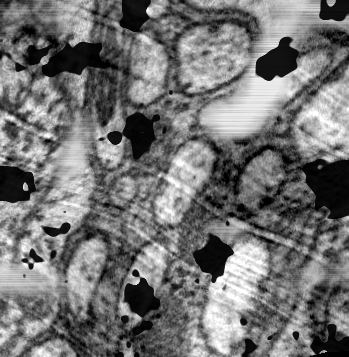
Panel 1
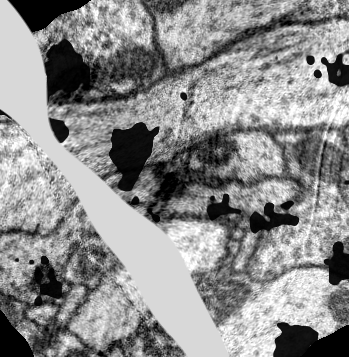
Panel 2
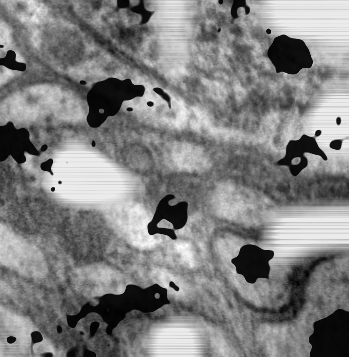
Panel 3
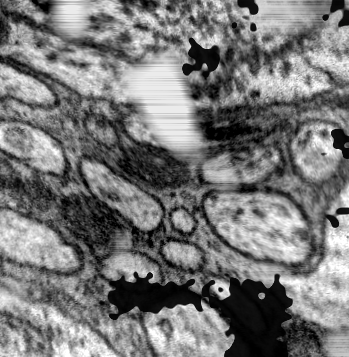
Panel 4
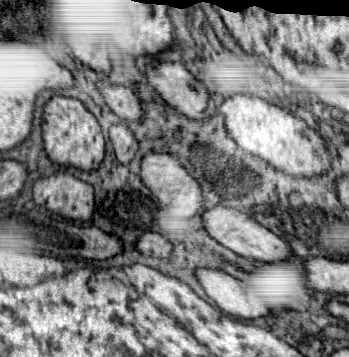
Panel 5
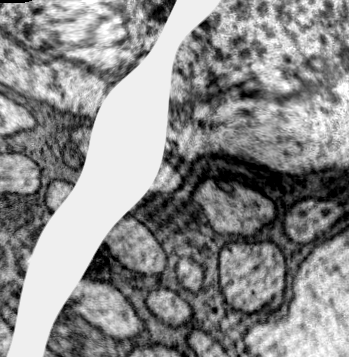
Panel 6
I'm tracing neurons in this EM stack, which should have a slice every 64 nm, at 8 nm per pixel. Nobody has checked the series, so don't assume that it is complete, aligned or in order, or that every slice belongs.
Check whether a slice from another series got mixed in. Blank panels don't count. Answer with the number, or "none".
2

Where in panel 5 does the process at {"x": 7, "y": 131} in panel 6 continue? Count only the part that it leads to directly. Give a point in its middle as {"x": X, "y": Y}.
{"x": 239, "y": 300}

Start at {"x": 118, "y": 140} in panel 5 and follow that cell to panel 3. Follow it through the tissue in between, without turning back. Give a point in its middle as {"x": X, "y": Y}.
{"x": 185, "y": 253}

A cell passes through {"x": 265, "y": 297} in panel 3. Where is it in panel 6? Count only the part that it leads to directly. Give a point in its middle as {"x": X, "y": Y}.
{"x": 254, "y": 277}

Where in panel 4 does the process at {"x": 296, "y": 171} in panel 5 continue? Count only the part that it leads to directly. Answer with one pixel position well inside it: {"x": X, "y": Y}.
{"x": 3, "y": 233}

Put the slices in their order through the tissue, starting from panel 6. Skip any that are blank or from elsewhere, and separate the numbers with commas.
6, 3, 4, 1, 5

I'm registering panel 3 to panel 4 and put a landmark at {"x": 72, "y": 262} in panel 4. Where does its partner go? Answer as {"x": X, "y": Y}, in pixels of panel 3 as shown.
{"x": 59, "y": 276}

